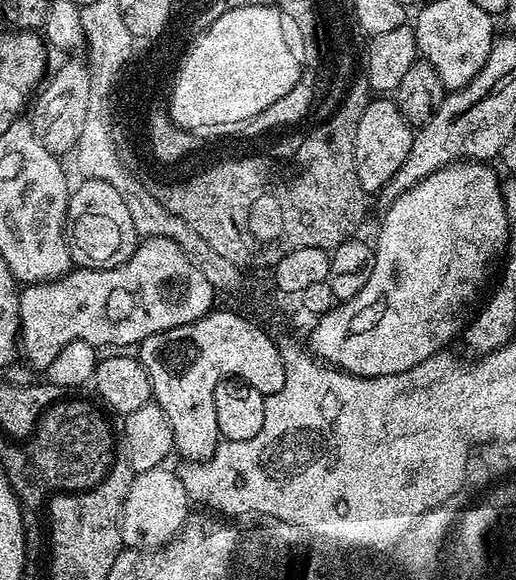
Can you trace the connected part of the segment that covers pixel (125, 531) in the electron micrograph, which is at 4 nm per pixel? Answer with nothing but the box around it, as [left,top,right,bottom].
[120,468,189,550]

